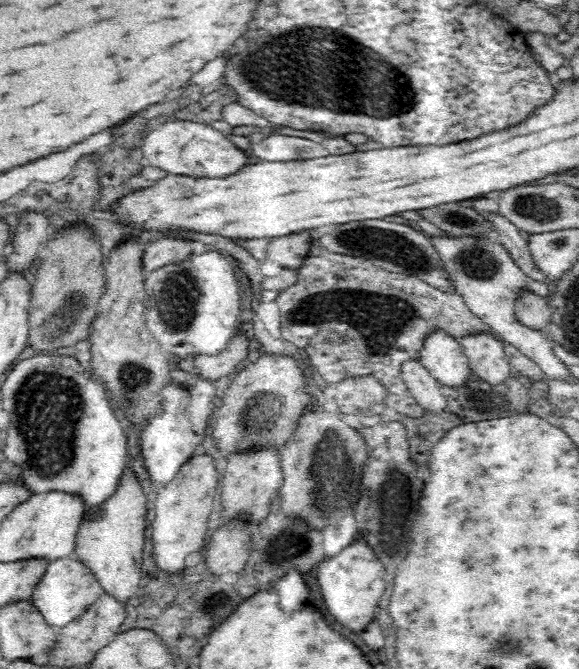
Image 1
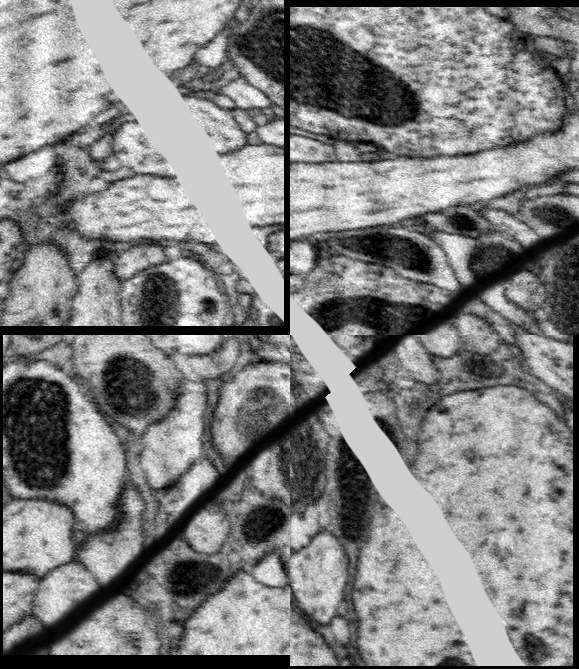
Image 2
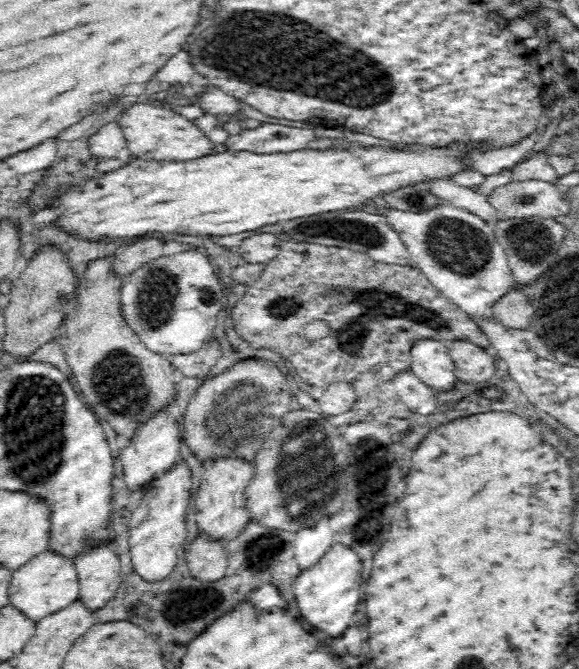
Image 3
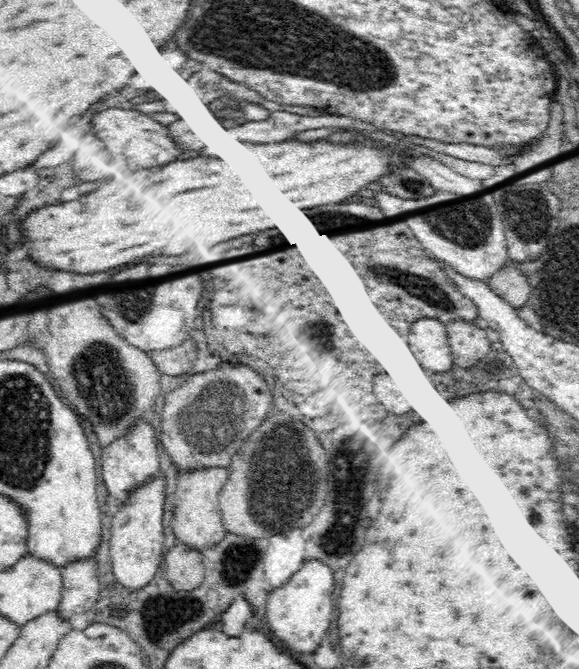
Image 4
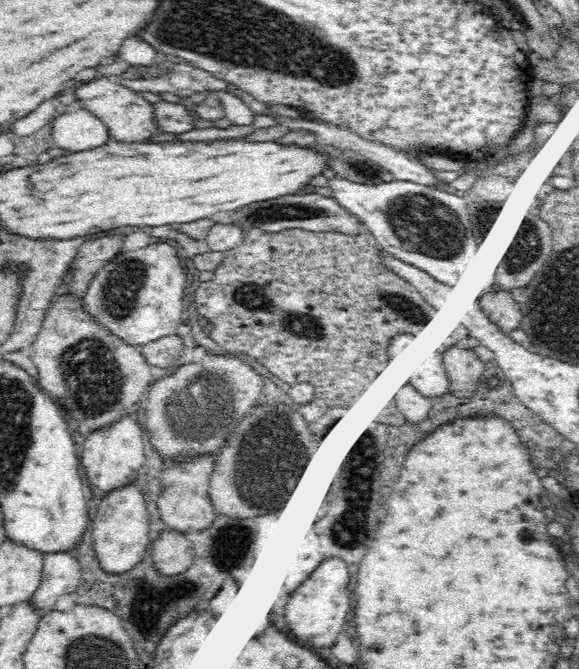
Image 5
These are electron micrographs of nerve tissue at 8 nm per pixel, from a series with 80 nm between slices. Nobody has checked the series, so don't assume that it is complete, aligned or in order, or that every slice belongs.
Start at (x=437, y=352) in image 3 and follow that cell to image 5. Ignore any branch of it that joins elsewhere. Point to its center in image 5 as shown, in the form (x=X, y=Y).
(x=426, y=372)

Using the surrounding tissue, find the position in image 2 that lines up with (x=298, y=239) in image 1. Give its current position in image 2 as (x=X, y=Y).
(x=321, y=248)

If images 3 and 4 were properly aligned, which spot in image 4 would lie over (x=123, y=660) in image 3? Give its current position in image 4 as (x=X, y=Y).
(x=115, y=668)

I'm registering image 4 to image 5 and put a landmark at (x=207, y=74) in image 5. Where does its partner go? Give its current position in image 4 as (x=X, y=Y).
(x=219, y=70)

